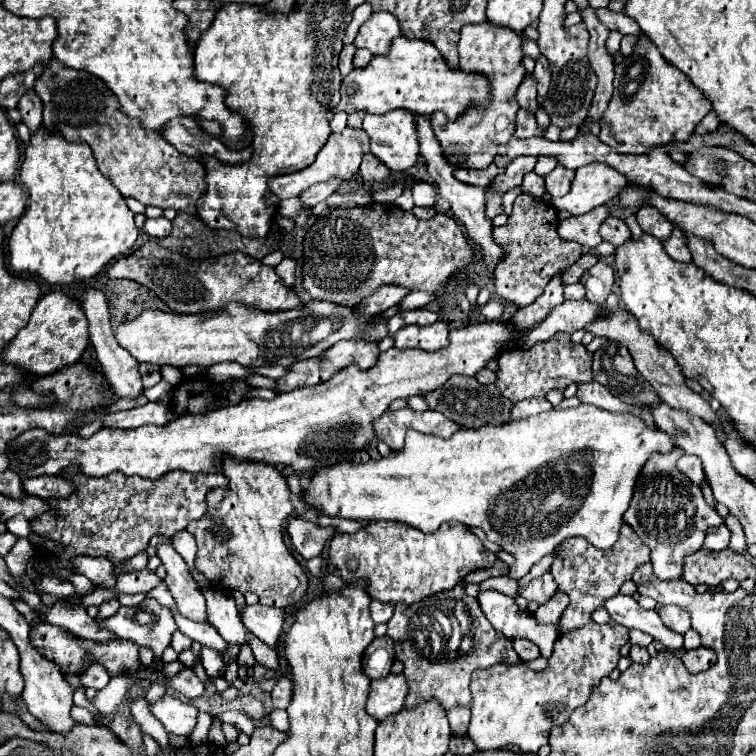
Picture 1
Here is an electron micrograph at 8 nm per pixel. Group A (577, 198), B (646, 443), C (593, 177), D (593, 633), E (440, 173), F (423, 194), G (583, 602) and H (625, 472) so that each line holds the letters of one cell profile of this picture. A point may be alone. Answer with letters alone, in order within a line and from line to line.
A C
B H
D
E
F
G

